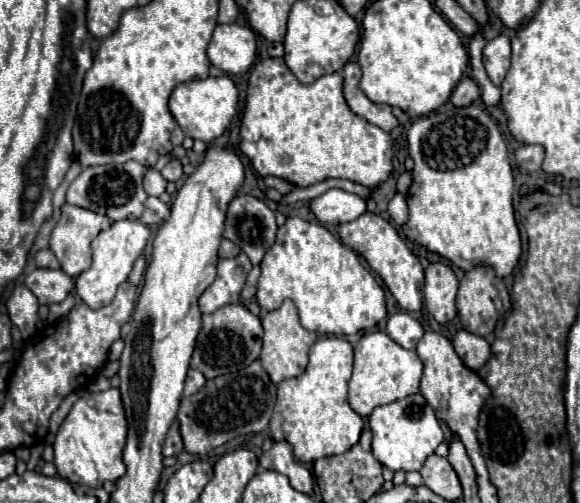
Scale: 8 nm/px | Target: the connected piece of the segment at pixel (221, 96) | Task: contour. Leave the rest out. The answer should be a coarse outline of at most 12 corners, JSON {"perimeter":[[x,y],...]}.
{"perimeter":[[228,77],[180,83],[170,113],[184,135],[212,143],[236,115]]}

